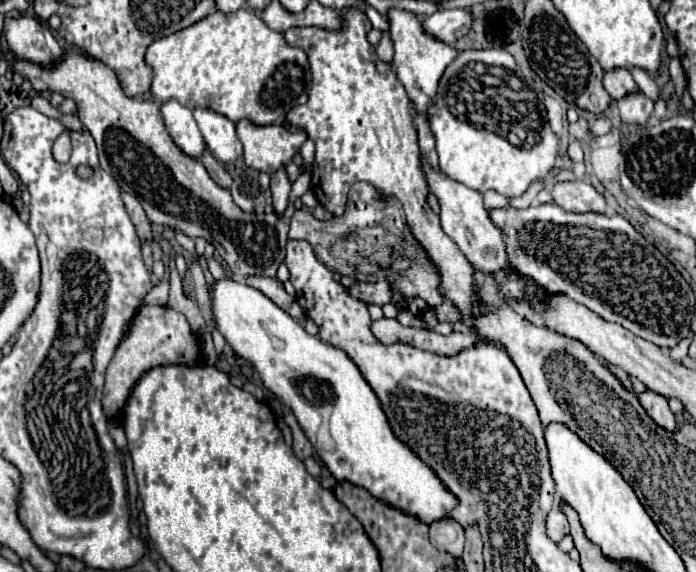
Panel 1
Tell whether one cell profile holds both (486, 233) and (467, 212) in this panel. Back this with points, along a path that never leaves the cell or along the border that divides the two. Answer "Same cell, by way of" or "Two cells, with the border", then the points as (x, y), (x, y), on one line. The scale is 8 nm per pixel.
Same cell, by way of (484, 233)

